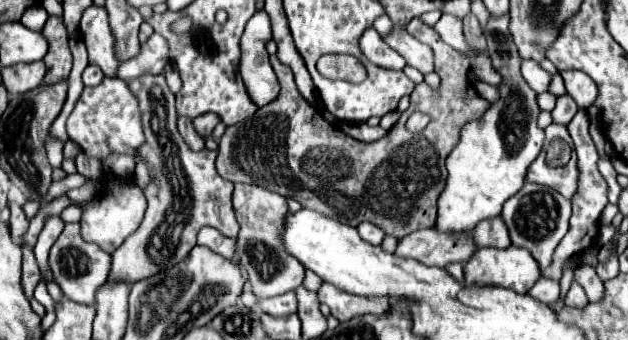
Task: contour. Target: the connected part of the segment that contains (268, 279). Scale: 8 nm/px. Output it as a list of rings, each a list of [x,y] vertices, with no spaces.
[[[237,183],[233,191],[233,209],[241,227],[237,233],[237,255],[241,261],[241,269],[247,273],[247,281],[251,285],[253,295],[277,297],[301,287],[305,279],[305,267],[299,259],[289,255],[281,243],[285,217],[289,213],[287,199],[257,185]]]

